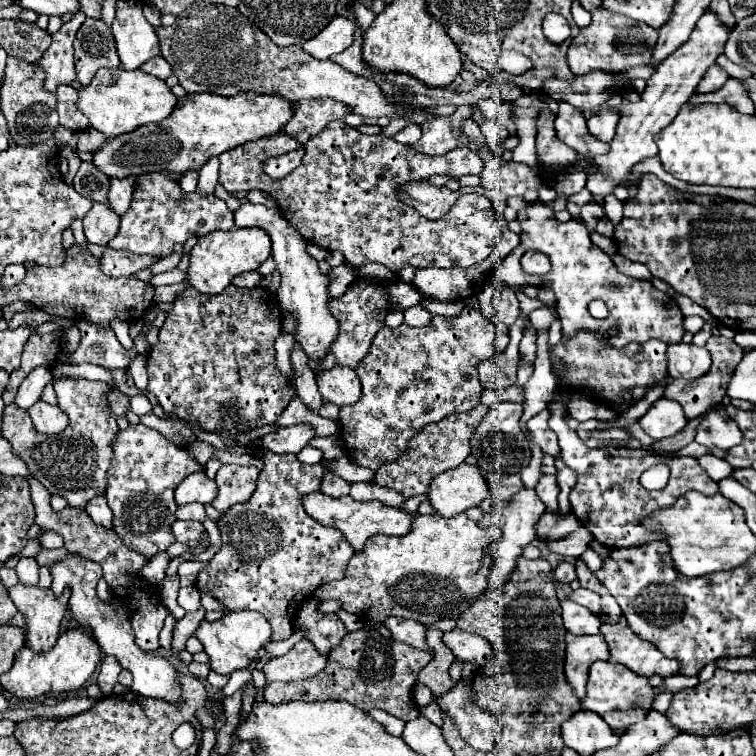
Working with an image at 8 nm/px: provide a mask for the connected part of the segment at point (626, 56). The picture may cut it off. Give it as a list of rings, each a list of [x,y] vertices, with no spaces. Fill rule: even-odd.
[[[599,6],[591,14],[593,14],[591,24],[587,28],[581,28],[581,32],[569,44],[567,64],[575,76],[585,74],[585,72],[593,72],[593,70],[621,72],[621,70],[629,68],[631,64],[635,64],[635,66],[649,64],[651,52],[657,44],[657,30],[655,28],[639,24],[639,22],[621,14],[613,14],[613,12],[605,10],[603,6]],[[625,28],[627,28],[627,32],[623,32],[623,36],[631,36],[631,42],[621,40],[621,30]]]

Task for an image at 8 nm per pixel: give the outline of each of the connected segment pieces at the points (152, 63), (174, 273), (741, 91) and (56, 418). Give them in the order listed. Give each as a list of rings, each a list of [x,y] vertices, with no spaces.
[[[155,56],[155,58],[151,58],[151,60],[147,60],[147,64],[143,64],[143,68],[141,68],[143,72],[147,72],[147,74],[153,74],[153,76],[157,76],[157,78],[161,78],[161,80],[165,80],[165,78],[169,78],[173,72],[171,72],[171,66],[169,66],[169,62],[163,58],[163,56]]]
[[[175,268],[175,270],[171,270],[171,272],[157,274],[157,276],[151,280],[151,284],[153,284],[153,286],[163,286],[163,284],[179,284],[179,282],[183,282],[183,280],[187,280],[187,272],[183,272],[183,270],[179,270],[179,268]]]
[[[729,78],[723,84],[723,88],[715,90],[715,92],[709,92],[709,94],[693,94],[691,100],[689,100],[689,104],[693,104],[693,106],[695,104],[707,104],[707,102],[709,104],[721,104],[721,102],[725,102],[729,106],[735,106],[743,114],[755,115],[751,98],[747,96],[745,88],[735,78]]]
[[[39,400],[33,408],[29,408],[29,414],[31,414],[35,430],[41,434],[55,436],[63,432],[63,428],[67,428],[67,416],[61,412],[59,406],[51,406]]]

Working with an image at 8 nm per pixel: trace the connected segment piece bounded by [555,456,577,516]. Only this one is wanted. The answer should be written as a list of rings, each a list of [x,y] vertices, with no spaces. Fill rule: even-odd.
[[[555,457],[555,466],[557,468],[557,482],[560,488],[558,502],[559,502],[559,510],[558,513],[562,516],[565,516],[571,513],[570,502],[569,502],[569,494],[575,486],[577,479],[576,474],[571,468],[566,466],[562,459],[559,457]]]

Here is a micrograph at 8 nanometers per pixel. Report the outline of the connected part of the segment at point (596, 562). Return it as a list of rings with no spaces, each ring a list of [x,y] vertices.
[[[590,546],[582,554],[582,558],[590,570],[600,569],[603,566],[604,560]]]

